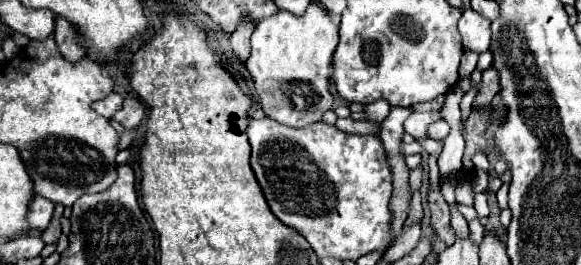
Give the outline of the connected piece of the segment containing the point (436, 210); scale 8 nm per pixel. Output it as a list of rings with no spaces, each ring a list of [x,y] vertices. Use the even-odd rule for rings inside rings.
[[[429,182],[427,188],[427,202],[429,202],[429,210],[431,210],[431,226],[437,234],[437,238],[441,242],[445,242],[447,246],[451,246],[455,242],[455,234],[453,228],[449,226],[449,206],[441,196],[439,188],[433,188]]]

